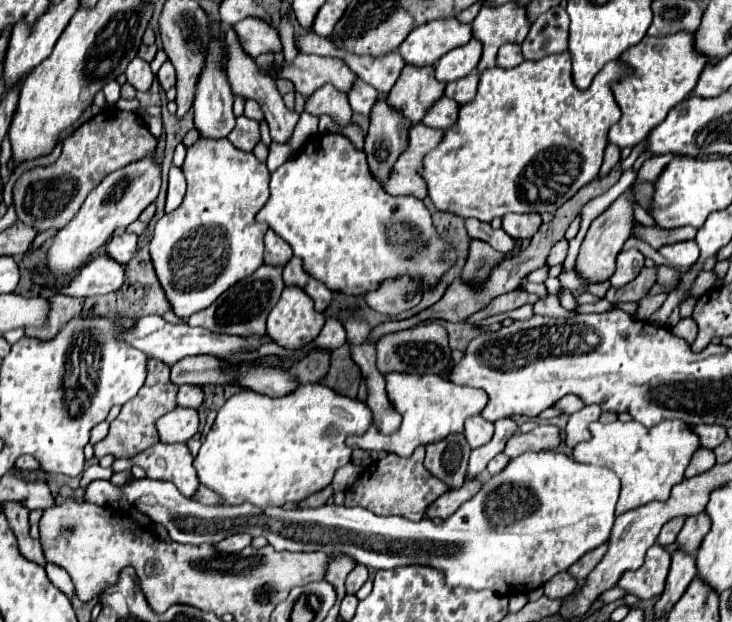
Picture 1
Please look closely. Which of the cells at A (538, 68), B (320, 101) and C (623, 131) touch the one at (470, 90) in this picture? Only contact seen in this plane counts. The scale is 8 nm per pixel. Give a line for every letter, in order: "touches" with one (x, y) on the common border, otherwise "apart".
A: touches (476, 91)
B: apart
C: apart

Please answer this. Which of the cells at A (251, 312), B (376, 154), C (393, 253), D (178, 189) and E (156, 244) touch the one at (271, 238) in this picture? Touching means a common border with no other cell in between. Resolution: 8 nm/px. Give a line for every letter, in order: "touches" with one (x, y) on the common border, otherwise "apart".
A: touches (272, 265)
B: apart
C: touches (283, 240)
D: apart
E: touches (263, 245)

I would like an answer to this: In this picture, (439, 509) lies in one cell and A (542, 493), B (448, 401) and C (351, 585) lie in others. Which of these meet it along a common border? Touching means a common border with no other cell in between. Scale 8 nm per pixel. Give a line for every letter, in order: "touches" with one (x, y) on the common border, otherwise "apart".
A: touches (464, 501)
B: apart
C: apart

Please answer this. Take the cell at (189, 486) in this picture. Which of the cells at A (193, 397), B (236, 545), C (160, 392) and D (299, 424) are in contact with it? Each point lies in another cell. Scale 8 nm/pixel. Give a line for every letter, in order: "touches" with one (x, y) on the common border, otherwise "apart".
A: apart
B: apart
C: touches (137, 453)
D: touches (195, 470)

